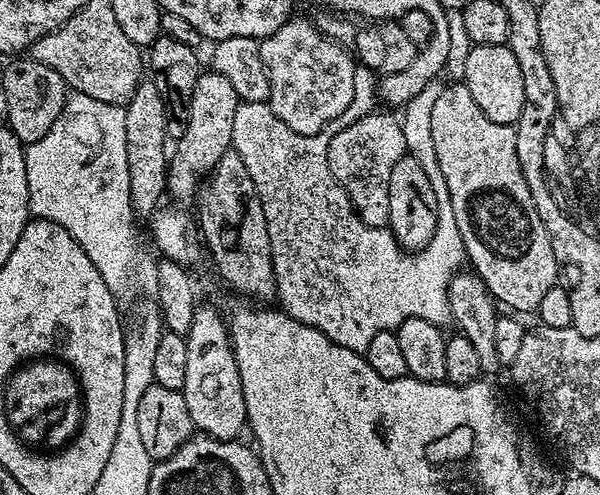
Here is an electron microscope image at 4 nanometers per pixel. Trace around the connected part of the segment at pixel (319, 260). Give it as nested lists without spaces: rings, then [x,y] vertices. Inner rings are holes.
[[[356,68],[353,103],[349,103],[349,107],[345,107],[345,111],[341,111],[341,115],[330,121],[325,129],[313,135],[301,135],[285,127],[285,123],[275,117],[267,101],[245,101],[237,107],[237,115],[233,115],[231,140],[234,152],[245,159],[245,167],[249,167],[249,175],[253,175],[257,195],[265,211],[278,304],[293,319],[312,325],[333,339],[333,343],[361,354],[366,354],[369,342],[377,331],[398,330],[405,319],[429,319],[429,323],[446,326],[445,323],[452,320],[447,288],[456,273],[464,268],[463,253],[465,257],[465,243],[449,209],[438,217],[438,227],[428,245],[408,252],[399,245],[389,228],[371,229],[362,221],[346,191],[337,183],[333,171],[329,171],[327,152],[331,135],[372,112],[371,97],[373,101],[371,70]]]

